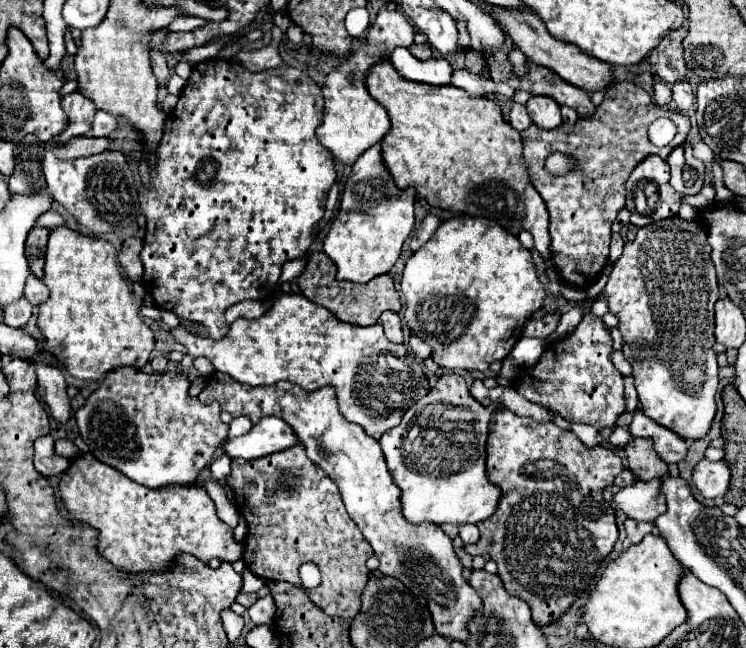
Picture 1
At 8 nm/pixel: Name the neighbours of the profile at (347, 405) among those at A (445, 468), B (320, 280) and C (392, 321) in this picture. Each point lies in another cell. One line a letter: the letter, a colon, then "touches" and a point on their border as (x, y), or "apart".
A: touches (403, 415)
B: touches (332, 312)
C: touches (386, 336)

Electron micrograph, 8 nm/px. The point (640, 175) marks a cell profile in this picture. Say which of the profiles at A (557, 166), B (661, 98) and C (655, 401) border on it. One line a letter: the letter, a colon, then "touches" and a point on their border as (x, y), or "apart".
A: apart
B: apart
C: touches (657, 221)

